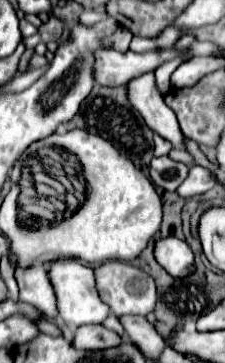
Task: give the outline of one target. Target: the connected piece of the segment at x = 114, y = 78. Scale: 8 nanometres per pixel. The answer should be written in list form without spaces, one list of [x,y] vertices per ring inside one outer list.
[[[165,48],[165,50],[151,50],[145,54],[135,52],[113,52],[113,50],[99,50],[95,52],[95,82],[99,86],[123,86],[129,80],[155,70],[157,66],[181,56],[183,52]]]

